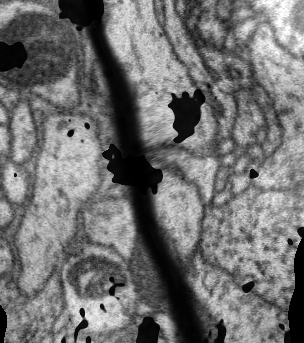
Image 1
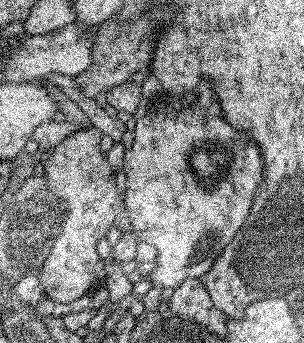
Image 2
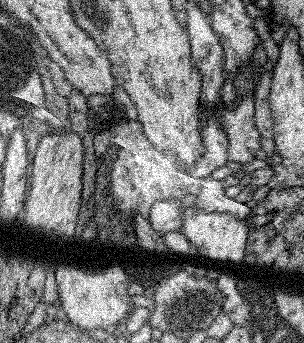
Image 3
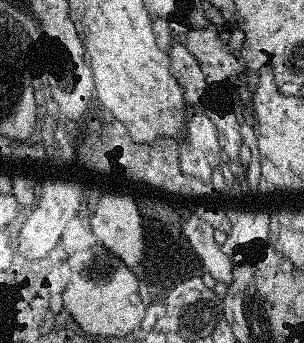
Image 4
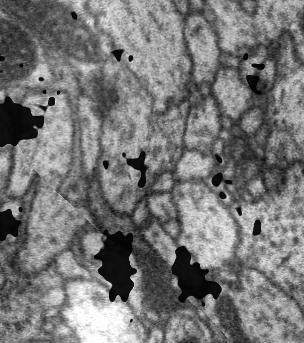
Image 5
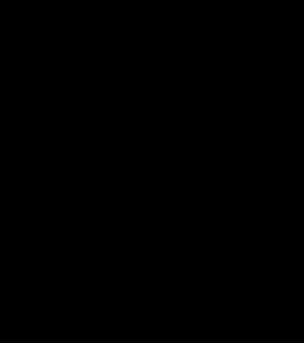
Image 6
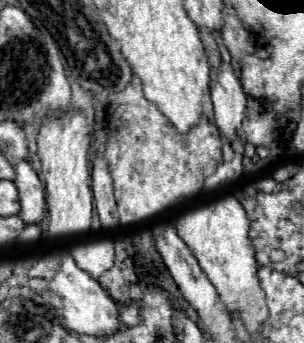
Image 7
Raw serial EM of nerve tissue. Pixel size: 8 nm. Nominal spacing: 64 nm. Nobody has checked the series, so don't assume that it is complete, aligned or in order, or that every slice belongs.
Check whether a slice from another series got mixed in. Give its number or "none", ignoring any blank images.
2

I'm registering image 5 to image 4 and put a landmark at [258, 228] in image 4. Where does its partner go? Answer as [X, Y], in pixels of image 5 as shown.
[219, 237]

